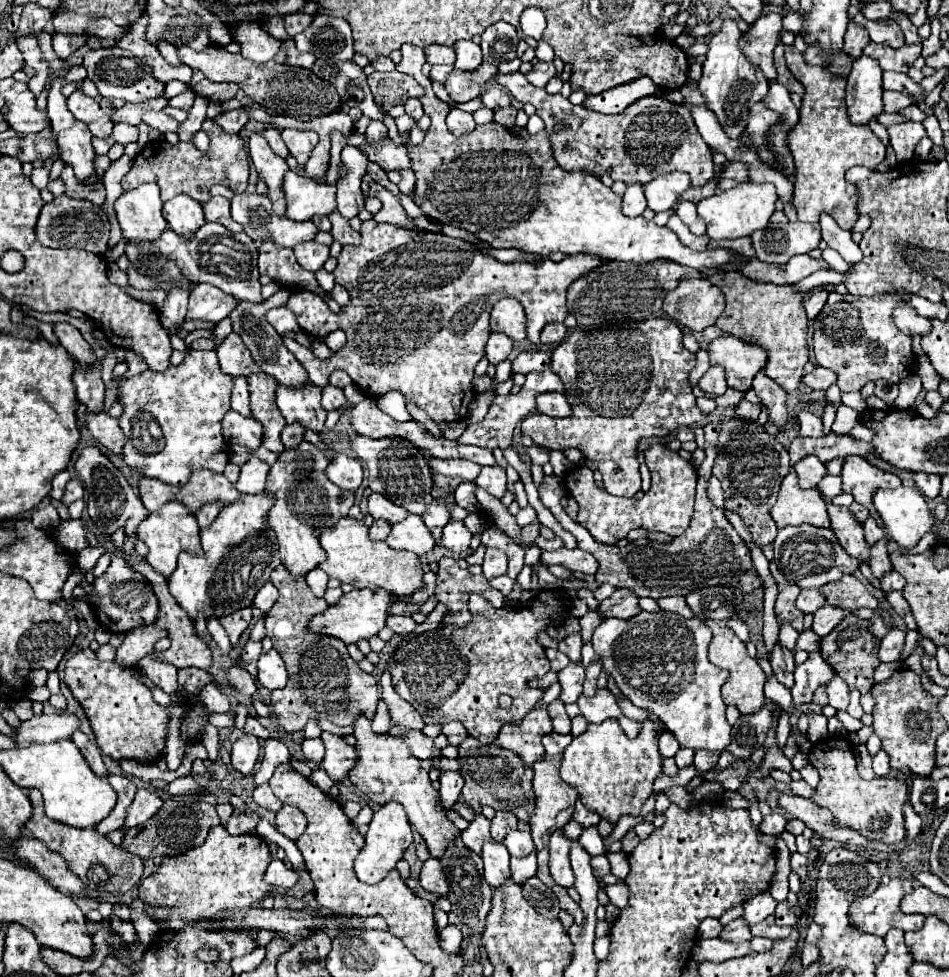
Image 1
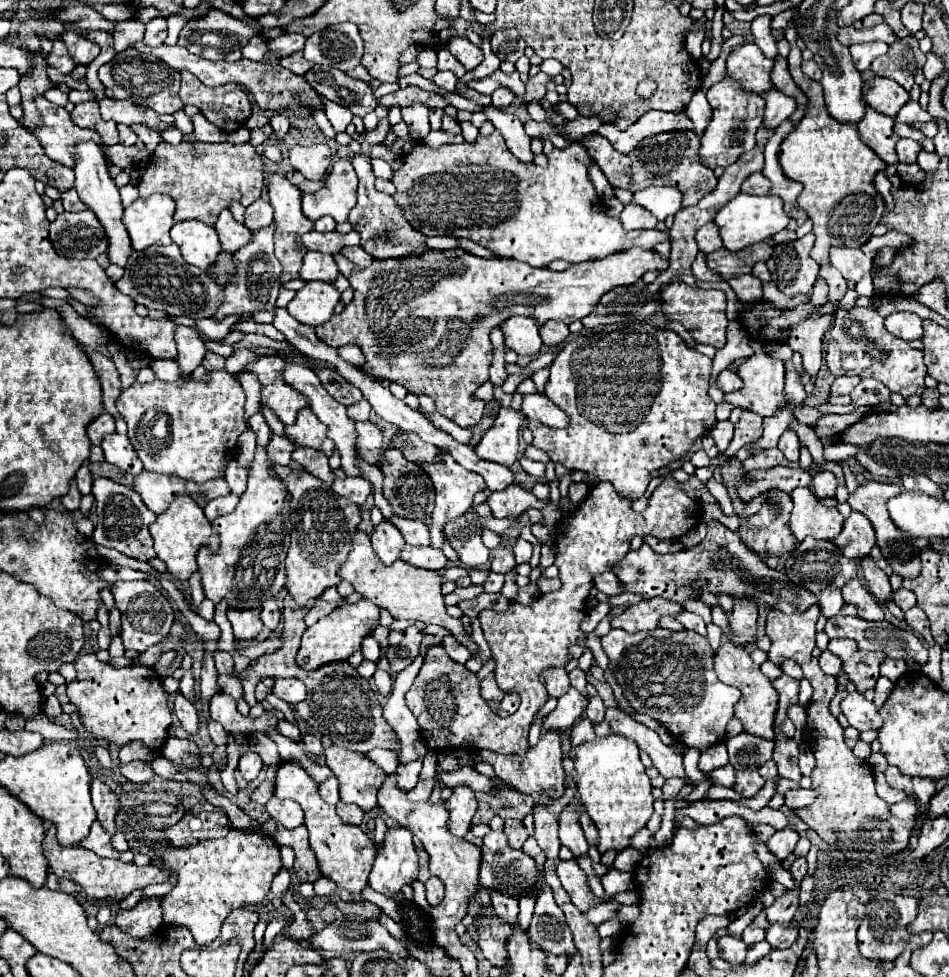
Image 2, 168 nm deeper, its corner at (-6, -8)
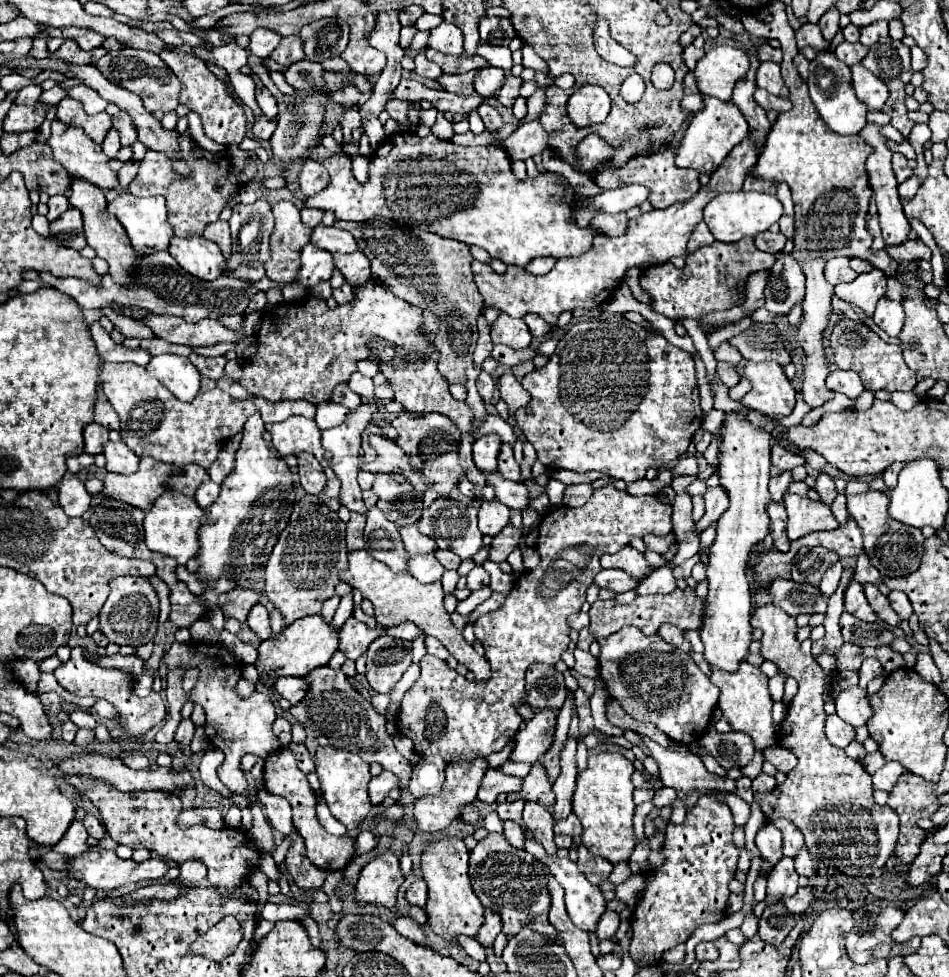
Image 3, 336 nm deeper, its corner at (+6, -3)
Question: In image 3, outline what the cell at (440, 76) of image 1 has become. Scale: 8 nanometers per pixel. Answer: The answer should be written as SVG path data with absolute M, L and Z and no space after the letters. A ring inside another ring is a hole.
M418 54L418 56L414 58L414 62L416 62L416 68L414 68L414 72L416 72L418 76L424 76L424 78L432 78L432 80L434 80L434 78L438 78L438 76L442 74L440 66L438 66L438 64L432 64L432 62L428 62L424 54Z

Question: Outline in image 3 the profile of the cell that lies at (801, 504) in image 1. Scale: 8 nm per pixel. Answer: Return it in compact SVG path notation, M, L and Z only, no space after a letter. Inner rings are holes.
M784 494L784 504L788 512L788 538L798 540L810 532L836 530L840 524L832 516L824 502L812 502L796 494Z

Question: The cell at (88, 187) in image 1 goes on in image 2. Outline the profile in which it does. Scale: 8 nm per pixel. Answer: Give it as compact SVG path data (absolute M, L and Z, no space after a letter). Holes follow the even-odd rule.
M74 187L62 193L62 203L64 203L66 211L84 211L86 209L86 205L80 201L80 197L78 197Z

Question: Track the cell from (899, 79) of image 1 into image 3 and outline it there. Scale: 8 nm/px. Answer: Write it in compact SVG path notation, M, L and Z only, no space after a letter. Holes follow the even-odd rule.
M854 64L850 70L856 96L868 106L868 110L880 110L888 100L886 84L880 78L876 78L870 70L866 70L862 64Z

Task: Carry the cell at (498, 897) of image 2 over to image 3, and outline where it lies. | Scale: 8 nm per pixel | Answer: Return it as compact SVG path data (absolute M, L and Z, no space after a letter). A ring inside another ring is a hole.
M486 908L486 922L482 924L482 928L480 928L480 932L478 932L476 940L478 940L484 948L488 948L488 946L492 946L492 944L494 944L494 940L496 940L496 936L498 936L500 932L502 932L500 914L494 914L492 910L488 910L488 908Z

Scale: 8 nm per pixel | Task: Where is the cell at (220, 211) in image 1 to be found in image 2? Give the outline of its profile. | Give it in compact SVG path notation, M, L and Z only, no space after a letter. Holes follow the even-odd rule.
M224 209L218 215L218 221L216 221L214 227L216 227L216 233L220 237L224 251L238 251L240 247L244 247L252 239L252 231L248 231L242 223L238 223L232 217L230 209Z

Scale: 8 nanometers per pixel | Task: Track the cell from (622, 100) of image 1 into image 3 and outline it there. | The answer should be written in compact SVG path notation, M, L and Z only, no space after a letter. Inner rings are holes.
M538 120L524 122L512 136L504 140L502 148L512 160L528 160L548 148L548 132L540 126Z

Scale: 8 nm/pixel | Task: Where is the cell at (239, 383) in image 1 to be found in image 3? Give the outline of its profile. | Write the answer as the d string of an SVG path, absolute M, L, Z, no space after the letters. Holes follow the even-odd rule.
M252 414L244 424L234 470L224 478L216 502L206 508L206 514L214 516L216 522L200 528L200 576L220 578L226 574L234 578L238 586L264 590L264 566L272 554L276 538L286 528L296 502L290 466L280 462L280 458L282 456L274 450L260 414Z

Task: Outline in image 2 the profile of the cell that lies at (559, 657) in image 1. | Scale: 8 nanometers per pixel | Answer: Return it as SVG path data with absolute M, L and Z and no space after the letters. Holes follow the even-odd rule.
M558 667L558 669L546 669L546 671L540 675L540 679L542 679L548 695L552 695L552 697L564 695L564 693L568 691L568 687L570 687L568 673L566 673L566 669L560 669L560 667Z

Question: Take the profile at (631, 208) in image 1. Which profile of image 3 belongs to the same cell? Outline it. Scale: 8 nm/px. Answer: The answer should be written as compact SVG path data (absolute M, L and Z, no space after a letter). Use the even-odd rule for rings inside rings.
M598 214L592 218L590 226L594 226L596 232L606 234L606 236L622 236L626 232L628 218L626 214Z

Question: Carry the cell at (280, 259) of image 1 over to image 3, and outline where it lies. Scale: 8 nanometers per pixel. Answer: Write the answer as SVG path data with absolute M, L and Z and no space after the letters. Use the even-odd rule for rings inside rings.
M278 202L272 208L276 226L270 236L270 260L264 264L266 276L276 284L288 284L300 270L300 250L310 242L312 228L300 220L300 210L292 202Z

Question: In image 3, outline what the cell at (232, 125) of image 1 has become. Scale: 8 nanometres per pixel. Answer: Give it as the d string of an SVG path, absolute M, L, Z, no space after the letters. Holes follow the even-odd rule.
M260 116L260 118L256 120L254 128L252 128L254 138L260 140L260 142L270 140L270 136L272 136L274 130L276 130L276 120L270 120L270 118L264 118L264 116Z

